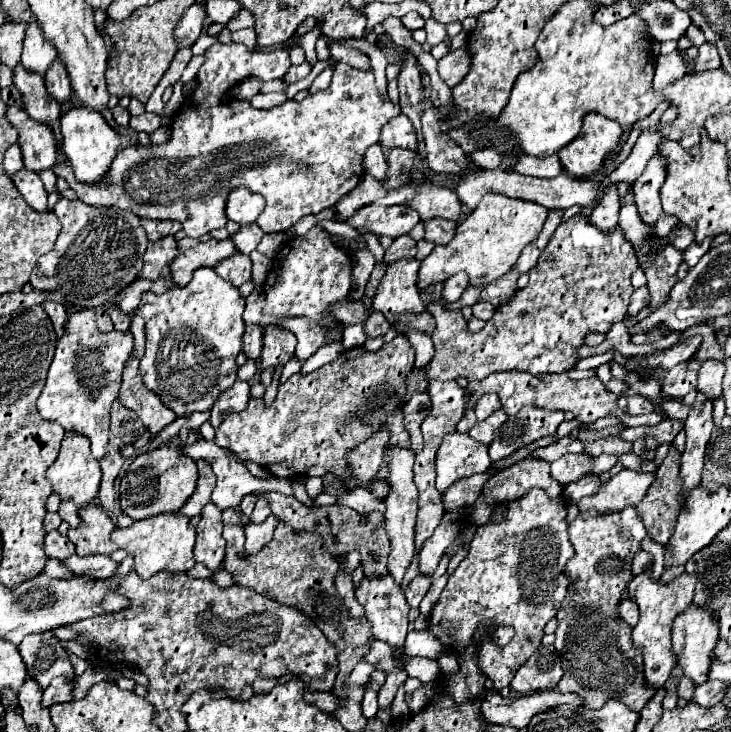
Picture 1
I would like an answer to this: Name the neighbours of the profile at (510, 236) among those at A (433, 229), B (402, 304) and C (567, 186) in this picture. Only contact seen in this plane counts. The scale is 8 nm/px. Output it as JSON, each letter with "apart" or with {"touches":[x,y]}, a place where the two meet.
{"A":{"touches":[451,239]},"B":{"touches":[417,278]},"C":{"touches":[511,197]}}

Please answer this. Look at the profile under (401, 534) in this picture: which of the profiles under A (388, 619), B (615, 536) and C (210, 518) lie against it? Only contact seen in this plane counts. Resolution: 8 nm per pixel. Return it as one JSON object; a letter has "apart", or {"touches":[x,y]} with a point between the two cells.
{"A":{"touches":[393,580]},"B":"apart","C":"apart"}

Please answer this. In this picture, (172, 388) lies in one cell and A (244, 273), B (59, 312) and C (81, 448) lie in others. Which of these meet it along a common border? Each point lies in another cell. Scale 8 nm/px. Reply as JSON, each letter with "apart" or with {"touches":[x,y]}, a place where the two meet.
{"A":{"touches":[225,279]},"B":"apart","C":"apart"}

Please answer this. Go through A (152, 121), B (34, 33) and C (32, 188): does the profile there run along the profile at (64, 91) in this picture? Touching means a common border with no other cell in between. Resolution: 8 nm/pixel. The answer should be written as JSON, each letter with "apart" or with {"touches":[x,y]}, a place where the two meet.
{"A":"apart","B":{"touches":[50,65]},"C":"apart"}

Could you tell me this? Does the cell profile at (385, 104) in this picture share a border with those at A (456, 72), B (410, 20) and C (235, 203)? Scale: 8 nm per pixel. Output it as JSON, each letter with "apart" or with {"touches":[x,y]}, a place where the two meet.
{"A":"apart","B":"apart","C":{"touches":[252,191]}}

